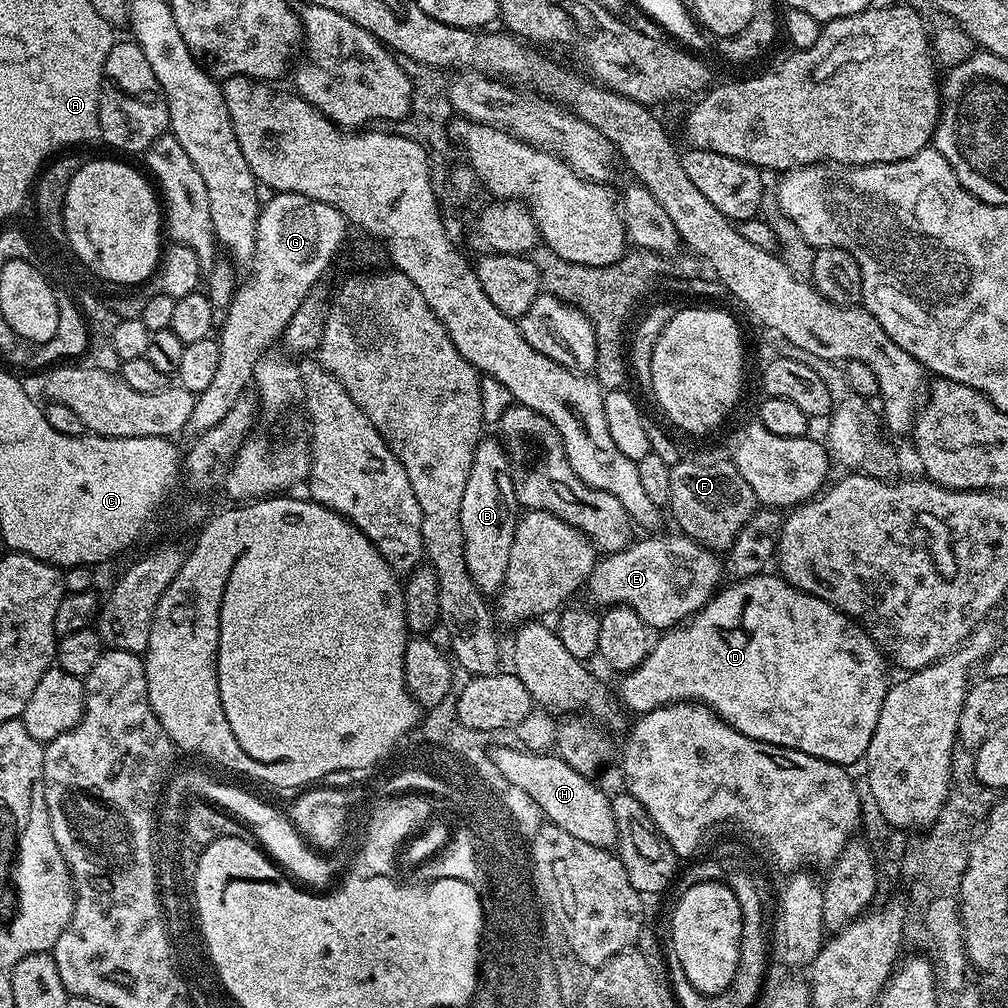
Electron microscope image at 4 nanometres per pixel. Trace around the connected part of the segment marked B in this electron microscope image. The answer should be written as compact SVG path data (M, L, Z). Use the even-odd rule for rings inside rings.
M481 439L474 450L474 462L470 466L470 478L466 478L466 494L462 494L460 511L466 570L481 593L499 593L504 584L517 519L518 505L512 472L508 468L508 454L499 439Z

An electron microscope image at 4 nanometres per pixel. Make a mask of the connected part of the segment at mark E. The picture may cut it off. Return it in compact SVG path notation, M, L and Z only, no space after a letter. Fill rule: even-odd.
M675 535L648 536L620 552L601 555L588 575L586 592L600 606L627 604L652 630L667 630L685 623L712 599L721 585L722 560L689 536Z

